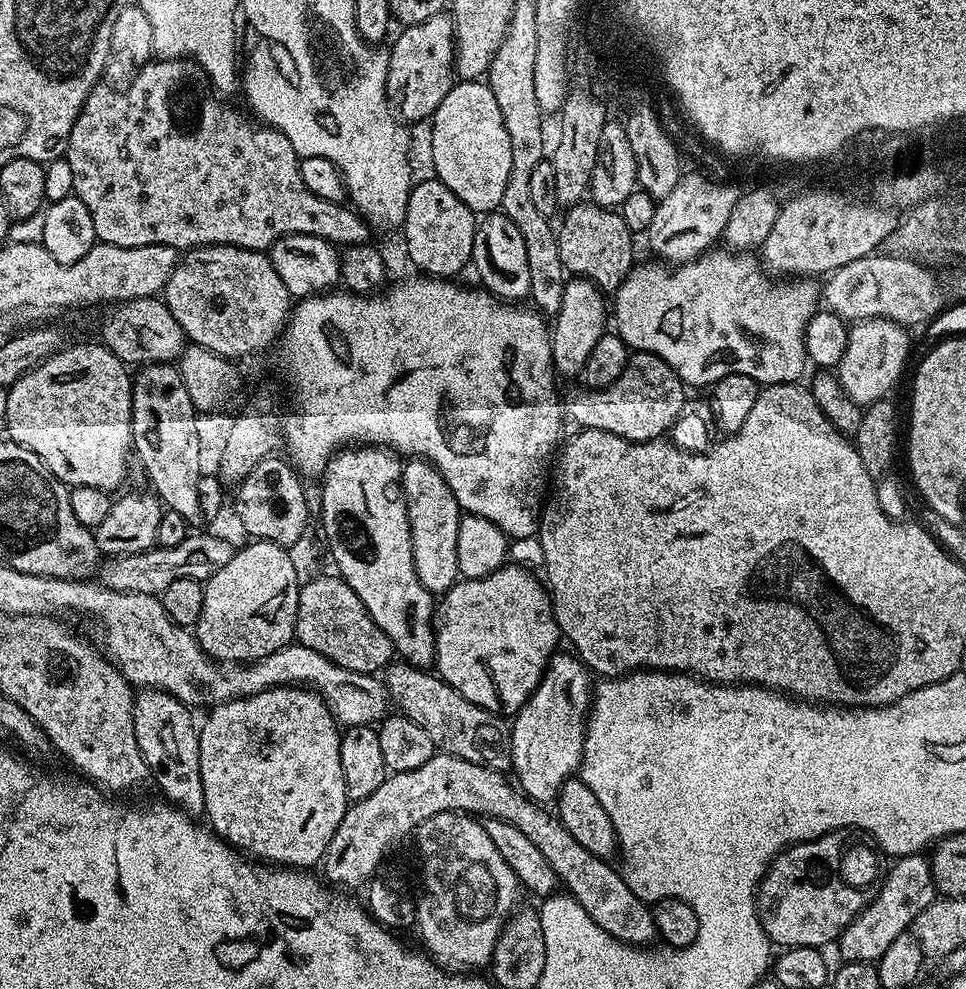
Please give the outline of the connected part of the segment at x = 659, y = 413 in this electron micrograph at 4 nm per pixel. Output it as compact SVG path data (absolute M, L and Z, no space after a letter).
M636 352L629 355L626 370L622 370L622 378L609 388L583 390L572 401L567 401L566 412L580 428L593 428L610 434L618 434L618 438L627 440L658 440L671 429L672 423L678 418L686 399L686 385L680 376L660 356L652 352Z

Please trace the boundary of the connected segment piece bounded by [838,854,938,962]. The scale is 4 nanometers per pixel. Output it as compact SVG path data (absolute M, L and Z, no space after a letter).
M923 855L901 856L896 864L883 877L884 885L875 889L874 895L865 903L864 909L849 920L838 937L840 943L840 960L863 960L876 962L882 954L886 954L886 946L898 938L898 934L909 931L913 927L918 914L926 910L938 898L936 882L932 877L932 865Z

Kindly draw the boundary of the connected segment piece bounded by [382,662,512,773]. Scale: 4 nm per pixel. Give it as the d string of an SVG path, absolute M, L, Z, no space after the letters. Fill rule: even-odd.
M393 662L383 669L382 683L390 697L391 703L396 704L401 713L410 717L426 734L430 734L430 742L441 752L458 758L466 758L466 762L481 764L487 768L494 768L497 772L507 773L512 767L512 741L509 729L503 724L501 717L495 712L488 712L482 706L471 704L458 690L451 688L445 680L431 671L414 668L407 662Z

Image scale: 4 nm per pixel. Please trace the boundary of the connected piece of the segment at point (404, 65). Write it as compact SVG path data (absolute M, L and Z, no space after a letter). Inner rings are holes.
M441 14L426 18L421 24L410 24L403 29L404 33L393 42L388 52L388 99L391 107L398 113L399 119L427 121L436 113L442 98L454 83L454 61L456 59L456 33L452 30L452 21Z

